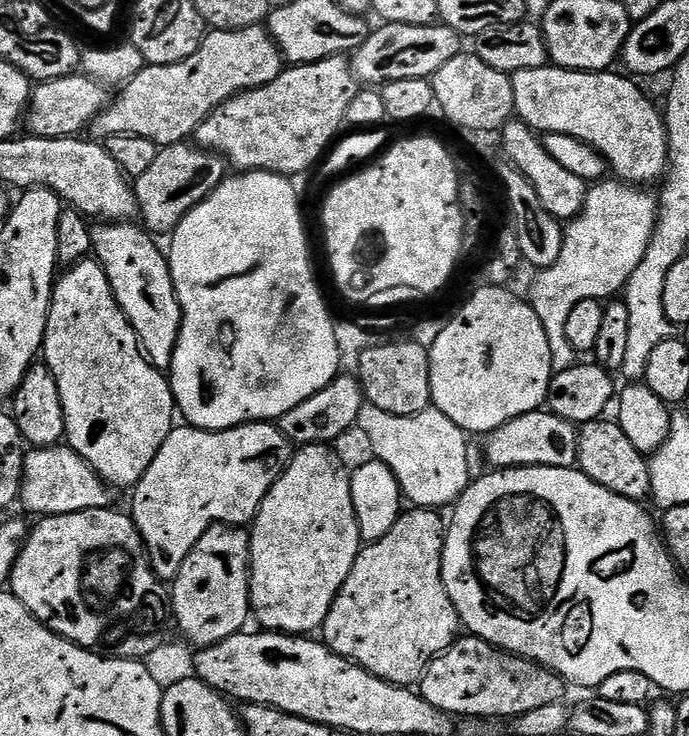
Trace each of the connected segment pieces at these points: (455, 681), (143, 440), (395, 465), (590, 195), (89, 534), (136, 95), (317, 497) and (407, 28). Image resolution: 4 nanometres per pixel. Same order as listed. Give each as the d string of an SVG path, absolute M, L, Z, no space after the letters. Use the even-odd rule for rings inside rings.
M471 634L461 635L451 646L430 662L418 685L421 698L453 718L459 716L524 716L538 706L564 700L566 682L525 656L503 652L490 642Z
M80 260L65 272L68 273L55 281L52 290L42 360L58 382L66 422L66 443L103 478L105 484L116 490L131 490L142 474L146 474L146 466L154 462L154 454L158 454L162 442L166 442L172 432L172 419L178 416L178 400L173 385L171 388L164 377L167 375L144 355L136 331L130 326L122 306L118 306L110 278L106 278L106 270L99 260Z
M365 403L356 419L358 428L369 437L375 459L390 466L403 497L413 507L442 510L459 500L472 479L468 472L467 435L436 407L429 406L412 416L388 414Z
M600 182L588 188L582 210L575 218L567 221L564 228L562 254L558 254L558 262L554 266L539 269L535 273L532 285L526 291L526 299L532 305L534 314L538 314L538 322L542 322L542 330L546 330L546 342L550 344L551 368L554 374L570 369L578 362L578 353L570 346L566 338L566 322L570 318L570 310L578 306L578 302L587 300L607 301L617 294L623 293L630 274L638 270L638 262L652 245L652 235L656 233L656 213L658 200L651 191L640 186L633 186L627 182L617 183L616 192L608 182Z
M110 507L43 517L37 523L40 525L29 531L12 571L12 593L39 618L40 623L81 648L95 649L111 624L118 623L123 616L134 615L140 607L152 608L160 600L162 582L148 561L148 552L136 524L127 511L116 511L115 507Z
M255 24L246 30L234 30L233 32L212 30L205 35L198 50L190 54L190 58L166 66L149 64L142 69L137 76L117 91L120 92L117 96L115 93L111 103L92 121L90 132L96 138L126 135L150 138L150 142L154 142L157 146L183 144L195 133L197 126L231 96L236 95L237 92L248 92L252 88L266 86L274 82L274 78L278 78L281 71L282 57L267 27Z
M305 444L297 447L292 454L292 461L284 467L284 471L274 482L272 489L266 494L262 506L258 510L255 520L250 525L250 543L252 545L252 558L250 561L250 608L260 619L259 627L270 632L282 632L285 634L312 634L315 630L323 629L326 622L326 614L330 614L330 606L334 598L338 598L338 590L346 582L350 570L359 554L362 541L358 530L358 518L354 514L354 502L350 494L350 482L352 477L350 471L342 464L338 454L332 446L326 444Z
M439 22L423 24L422 26L381 23L379 27L373 27L368 33L366 42L362 42L362 46L351 53L350 56L352 75L364 86L383 86L390 82L402 82L402 78L428 80L435 72L442 70L442 66L446 66L446 62L450 62L450 58L459 56L462 52L462 48L460 48L460 43L462 43L460 33L455 32L450 26Z

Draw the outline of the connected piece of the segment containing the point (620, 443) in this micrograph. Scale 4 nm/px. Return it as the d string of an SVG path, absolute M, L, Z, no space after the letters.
M608 419L591 420L579 425L580 441L576 463L586 478L598 482L598 486L606 486L606 490L627 500L647 501L652 494L649 457L640 452L638 446L630 442L630 438L626 438L620 423Z

